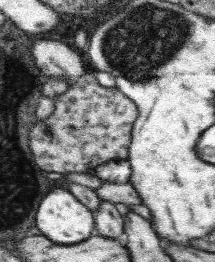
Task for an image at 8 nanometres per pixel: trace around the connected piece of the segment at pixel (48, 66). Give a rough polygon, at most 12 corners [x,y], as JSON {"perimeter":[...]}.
{"perimeter":[[37,39],[31,56],[43,75],[74,84],[86,71],[69,44]]}

